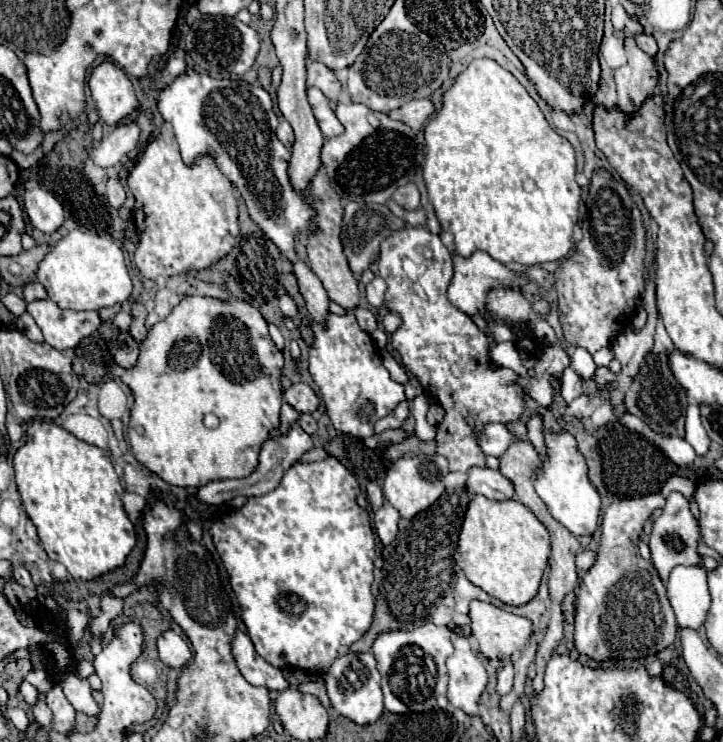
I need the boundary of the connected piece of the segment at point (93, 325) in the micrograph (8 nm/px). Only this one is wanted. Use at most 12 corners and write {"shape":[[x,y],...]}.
{"shape":[[50,298],[28,312],[44,342],[76,348],[98,330],[98,312],[62,310]]}

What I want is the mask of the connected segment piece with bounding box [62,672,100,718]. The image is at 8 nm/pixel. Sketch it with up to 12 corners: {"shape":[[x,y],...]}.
{"shape":[[76,672],[64,682],[70,704],[88,716],[100,716],[86,678]]}

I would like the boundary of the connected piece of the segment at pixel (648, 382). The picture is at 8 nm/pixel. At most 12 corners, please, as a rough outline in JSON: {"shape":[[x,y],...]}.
{"shape":[[668,352],[646,354],[626,410],[684,436],[688,398]]}

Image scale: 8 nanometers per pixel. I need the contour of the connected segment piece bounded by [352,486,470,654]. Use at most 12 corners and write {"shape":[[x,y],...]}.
{"shape":[[464,486],[400,520],[384,548],[376,614],[380,632],[430,620],[454,590]]}

